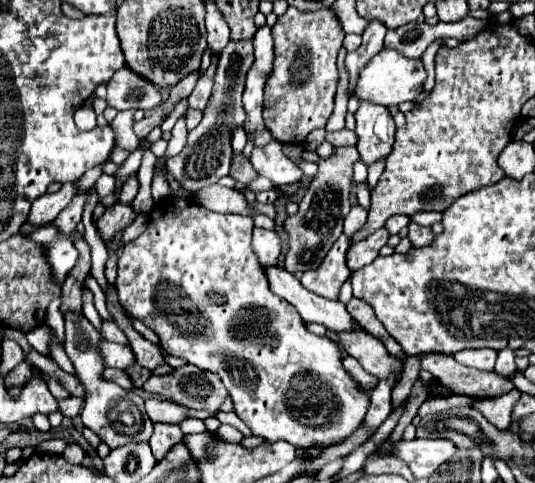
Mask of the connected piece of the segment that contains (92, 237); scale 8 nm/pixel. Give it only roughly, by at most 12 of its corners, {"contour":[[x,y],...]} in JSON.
{"contour":[[97,194],[86,202],[81,222],[91,248],[91,275],[105,290],[106,244],[97,233],[92,215]]}

